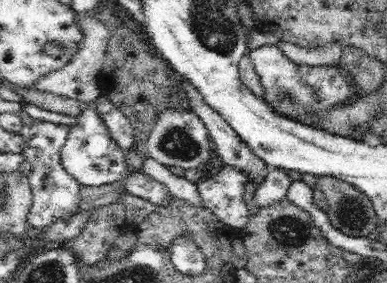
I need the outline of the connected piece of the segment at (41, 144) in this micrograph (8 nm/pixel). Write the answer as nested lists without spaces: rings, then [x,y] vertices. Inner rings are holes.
[[[36,119],[30,124],[23,124],[19,132],[23,138],[22,153],[31,164],[31,173],[28,177],[33,203],[27,221],[41,232],[44,226],[51,225],[58,218],[67,218],[80,210],[81,184],[65,171],[61,163],[60,151],[70,129],[70,125]]]

